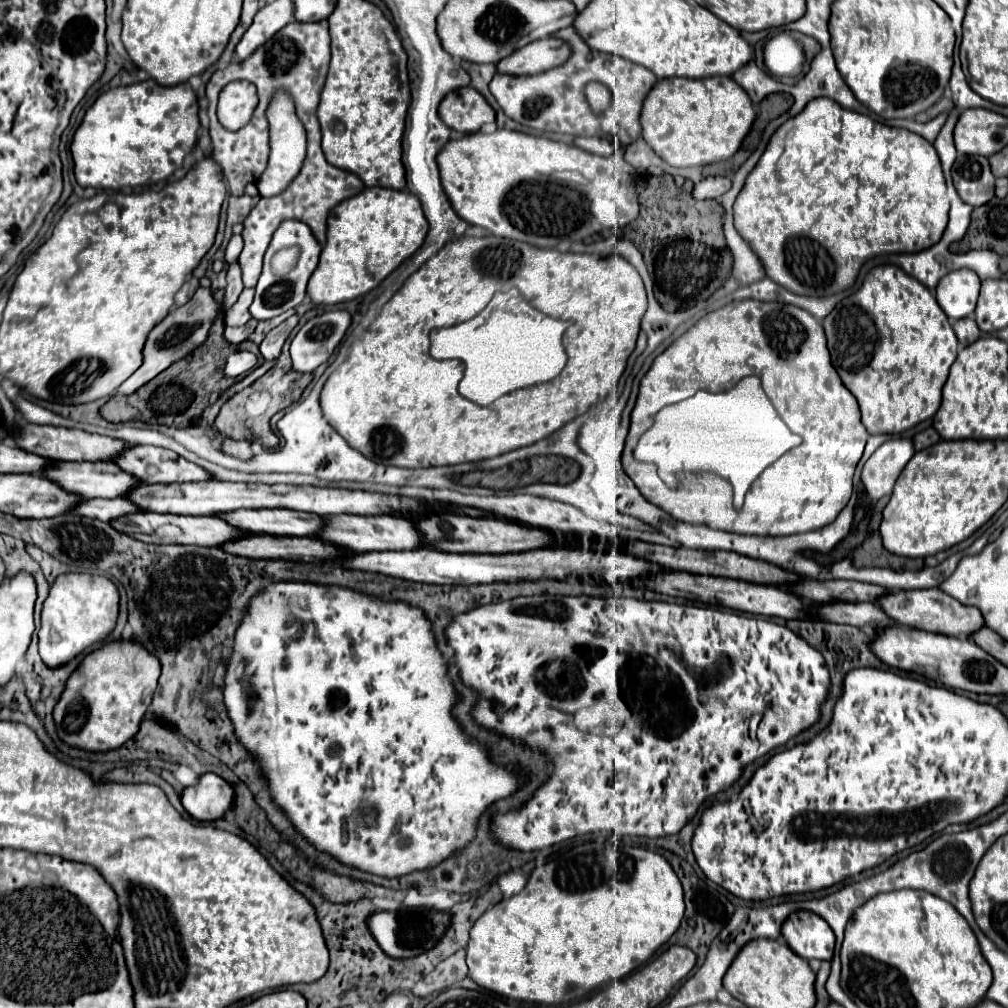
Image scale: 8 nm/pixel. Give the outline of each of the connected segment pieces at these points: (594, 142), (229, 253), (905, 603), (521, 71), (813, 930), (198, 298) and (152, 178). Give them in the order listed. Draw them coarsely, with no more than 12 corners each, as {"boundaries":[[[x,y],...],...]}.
{"boundaries":[[[575,137],[583,151],[609,157],[615,145],[601,137]],[[233,235],[227,249],[225,261],[229,265],[239,259],[243,249],[241,235]],[[939,587],[891,591],[875,603],[903,627],[969,637],[977,607]],[[539,39],[497,63],[503,75],[535,75],[569,59],[561,39]],[[799,909],[781,925],[803,959],[833,957],[835,933],[815,913]],[[199,287],[151,329],[129,395],[207,339],[219,305]],[[189,83],[109,89],[73,135],[75,179],[164,182],[197,137]]]}

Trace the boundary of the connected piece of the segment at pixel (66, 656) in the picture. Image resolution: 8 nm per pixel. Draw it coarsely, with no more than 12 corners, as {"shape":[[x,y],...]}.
{"shape":[[59,575],[43,603],[39,655],[63,667],[115,629],[111,579]]}

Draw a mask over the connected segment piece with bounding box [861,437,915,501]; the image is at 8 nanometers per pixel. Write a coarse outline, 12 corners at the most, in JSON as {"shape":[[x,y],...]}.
{"shape":[[911,439],[885,441],[863,465],[867,495],[879,501],[913,457]]}

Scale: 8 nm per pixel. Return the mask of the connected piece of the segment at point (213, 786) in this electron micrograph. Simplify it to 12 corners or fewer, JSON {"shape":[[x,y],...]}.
{"shape":[[205,773],[183,789],[193,819],[217,821],[233,809],[231,783]]}

